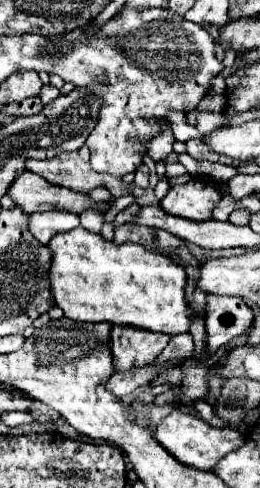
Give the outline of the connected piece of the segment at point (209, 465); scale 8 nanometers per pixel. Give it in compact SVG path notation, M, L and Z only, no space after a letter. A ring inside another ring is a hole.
M185 405L175 407L155 429L155 439L173 455L179 457L185 465L191 465L201 471L213 471L215 465L225 457L225 453L231 453L243 445L243 435L233 427L213 427L207 421L203 421L195 411L191 411Z

